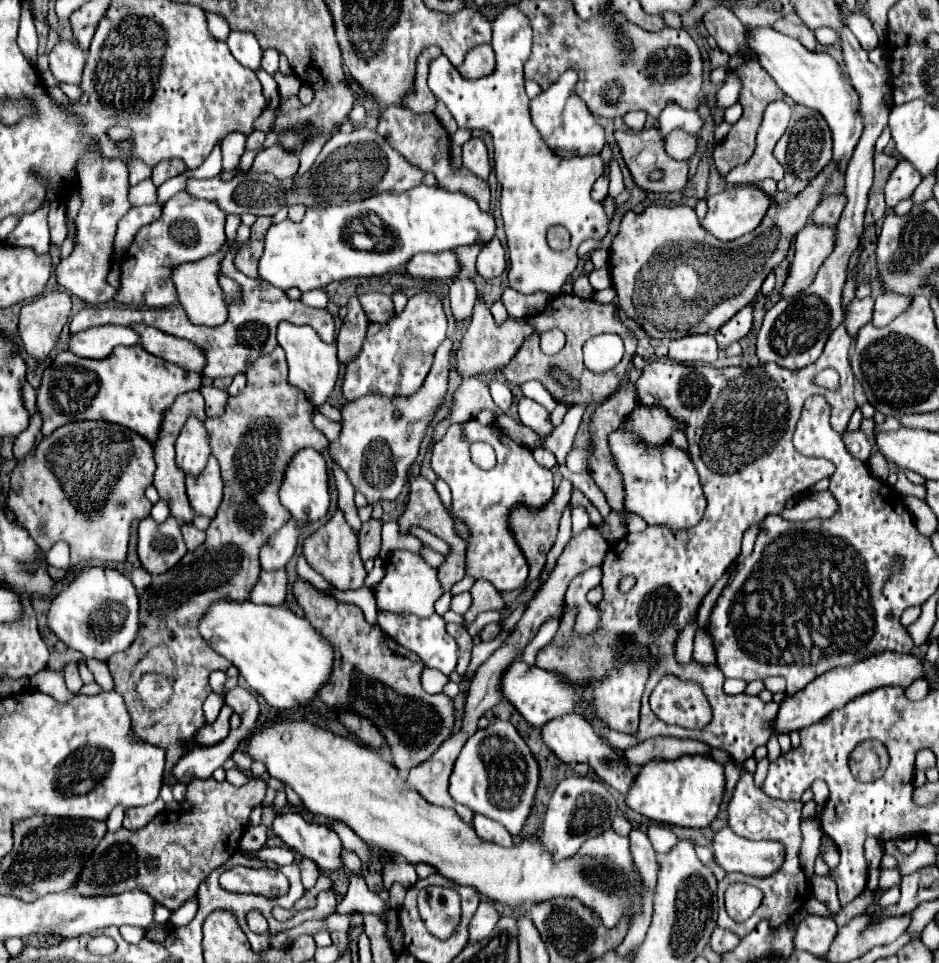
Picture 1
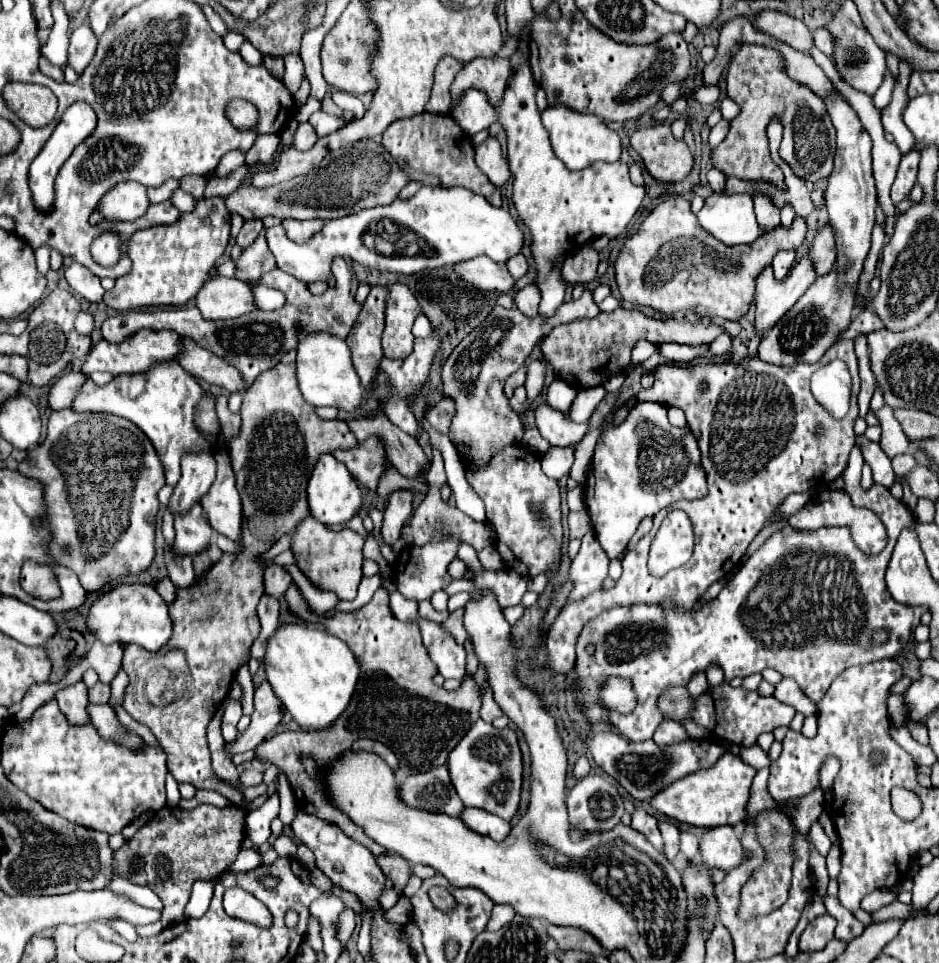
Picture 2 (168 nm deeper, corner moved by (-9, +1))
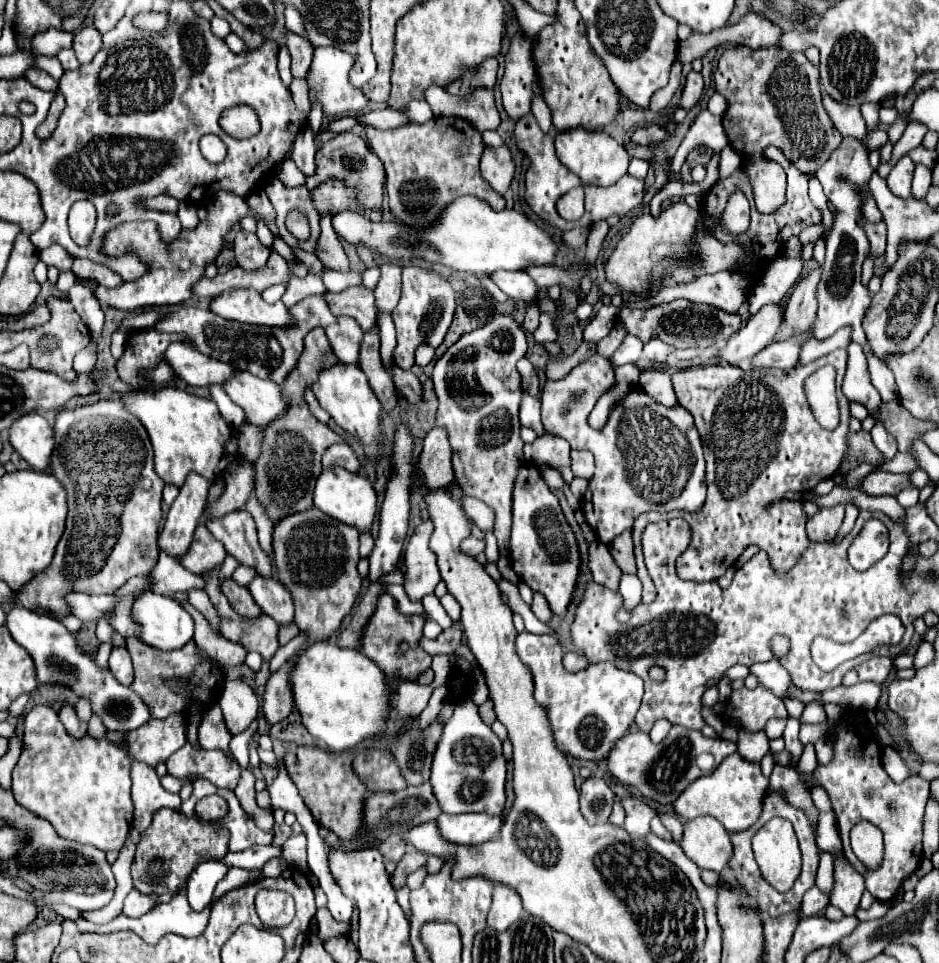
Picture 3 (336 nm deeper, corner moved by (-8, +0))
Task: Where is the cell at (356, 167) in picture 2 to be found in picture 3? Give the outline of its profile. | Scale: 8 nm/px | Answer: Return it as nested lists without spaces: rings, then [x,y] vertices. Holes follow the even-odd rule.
[[[326,180],[310,194],[312,194],[314,208],[320,214],[338,214],[348,210],[350,206],[358,206],[356,190],[346,188],[346,184],[340,180]]]

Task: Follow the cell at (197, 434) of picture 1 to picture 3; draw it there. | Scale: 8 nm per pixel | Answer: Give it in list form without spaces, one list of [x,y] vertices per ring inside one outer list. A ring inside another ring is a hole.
[[[190,474],[186,484],[180,488],[178,498],[174,500],[164,528],[158,536],[158,548],[160,552],[166,552],[172,558],[182,558],[182,554],[188,552],[192,540],[194,540],[194,530],[200,524],[204,506],[206,506],[206,496],[208,496],[210,482],[204,480],[198,474]]]

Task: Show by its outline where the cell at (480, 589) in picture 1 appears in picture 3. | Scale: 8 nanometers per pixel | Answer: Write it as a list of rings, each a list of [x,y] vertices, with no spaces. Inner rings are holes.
[[[454,624],[452,628],[444,630],[436,640],[428,640],[428,638],[422,638],[418,642],[418,646],[428,652],[430,656],[436,656],[436,654],[454,654],[454,650],[460,646],[460,628],[458,624]]]

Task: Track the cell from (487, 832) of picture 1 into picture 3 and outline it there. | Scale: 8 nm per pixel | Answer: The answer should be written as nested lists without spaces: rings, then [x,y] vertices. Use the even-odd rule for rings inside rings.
[[[440,814],[436,828],[444,840],[458,846],[478,846],[498,836],[502,820],[486,814]]]

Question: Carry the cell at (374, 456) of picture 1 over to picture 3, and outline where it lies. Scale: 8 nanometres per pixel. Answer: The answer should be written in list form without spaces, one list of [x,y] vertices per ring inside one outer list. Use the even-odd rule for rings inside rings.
[[[334,444],[330,448],[326,448],[324,456],[322,456],[322,468],[332,468],[332,466],[342,466],[350,472],[358,472],[358,458],[356,454],[350,450],[348,444]]]

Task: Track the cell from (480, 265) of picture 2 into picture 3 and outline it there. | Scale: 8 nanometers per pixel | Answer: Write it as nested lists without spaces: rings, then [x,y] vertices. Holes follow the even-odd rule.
[[[502,270],[502,272],[492,274],[492,280],[512,300],[526,302],[526,304],[538,302],[538,286],[534,284],[534,280],[530,280],[530,276],[526,276],[526,272],[506,272],[506,270]]]

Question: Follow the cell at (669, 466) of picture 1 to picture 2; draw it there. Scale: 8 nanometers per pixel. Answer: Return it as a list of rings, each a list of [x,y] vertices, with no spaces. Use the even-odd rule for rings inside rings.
[[[649,401],[637,403],[623,425],[601,435],[589,469],[585,501],[595,535],[601,537],[599,543],[609,559],[623,555],[643,517],[653,517],[675,501],[707,495],[705,471],[689,435],[689,427],[677,429],[669,423],[667,407]]]

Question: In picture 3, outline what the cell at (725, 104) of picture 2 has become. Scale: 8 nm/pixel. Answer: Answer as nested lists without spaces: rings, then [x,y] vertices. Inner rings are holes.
[[[716,92],[714,96],[708,98],[708,110],[710,110],[712,114],[716,114],[716,116],[722,116],[722,114],[726,112],[726,98]]]

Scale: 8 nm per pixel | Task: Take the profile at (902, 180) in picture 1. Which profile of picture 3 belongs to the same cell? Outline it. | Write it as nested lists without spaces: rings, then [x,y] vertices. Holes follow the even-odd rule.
[[[902,156],[886,178],[890,192],[900,198],[910,198],[912,196],[912,192],[910,192],[912,172],[914,172],[914,162],[910,160],[910,156]]]

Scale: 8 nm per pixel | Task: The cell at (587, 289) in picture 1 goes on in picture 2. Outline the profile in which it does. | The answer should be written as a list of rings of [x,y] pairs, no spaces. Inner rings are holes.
[[[585,289],[577,301],[565,301],[555,311],[553,319],[547,321],[541,315],[529,319],[523,313],[505,313],[503,307],[493,307],[487,323],[473,329],[455,347],[455,351],[443,365],[443,395],[453,397],[457,405],[449,439],[455,443],[463,465],[487,463],[493,449],[509,443],[521,443],[525,427],[521,425],[519,415],[511,409],[507,397],[503,395],[505,379],[525,363],[537,341],[547,337],[553,327],[569,323],[571,319],[595,317],[597,313],[599,307],[593,301],[593,293],[589,289]]]

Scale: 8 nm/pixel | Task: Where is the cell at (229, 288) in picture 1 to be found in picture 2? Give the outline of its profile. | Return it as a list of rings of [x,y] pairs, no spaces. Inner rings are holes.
[[[259,285],[252,290],[255,295],[255,305],[259,307],[259,311],[275,311],[275,309],[281,309],[285,303],[285,297],[277,289]]]

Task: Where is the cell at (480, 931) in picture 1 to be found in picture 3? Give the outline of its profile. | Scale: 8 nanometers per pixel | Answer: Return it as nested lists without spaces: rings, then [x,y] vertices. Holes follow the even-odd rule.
[[[504,884],[494,886],[492,906],[488,912],[488,926],[494,930],[510,928],[522,914],[522,900],[512,888],[504,888]]]

